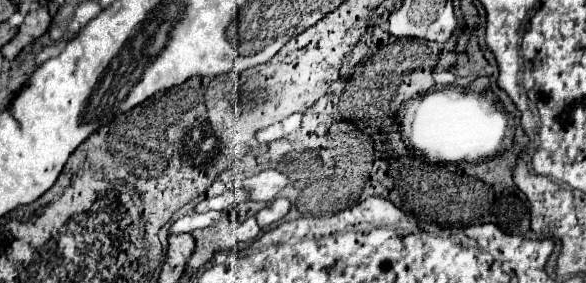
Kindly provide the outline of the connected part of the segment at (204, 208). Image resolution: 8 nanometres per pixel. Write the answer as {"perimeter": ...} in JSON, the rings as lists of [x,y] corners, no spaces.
{"perimeter":[[[225,190],[221,196],[215,196],[215,198],[209,198],[209,200],[203,200],[195,210],[197,212],[209,212],[209,210],[225,210],[225,208],[229,208],[229,206],[233,206],[233,204],[229,204],[231,200],[229,200],[229,196],[233,196],[229,190]]]}

